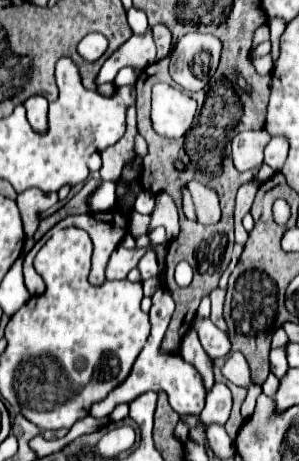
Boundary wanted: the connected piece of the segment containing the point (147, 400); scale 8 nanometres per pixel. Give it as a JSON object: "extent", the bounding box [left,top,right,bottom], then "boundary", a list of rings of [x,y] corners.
{"extent":[130,391,156,431],"boundary":[[[148,391],[130,403],[130,417],[140,425],[142,431],[152,431],[154,409],[156,409],[156,393]]]}

